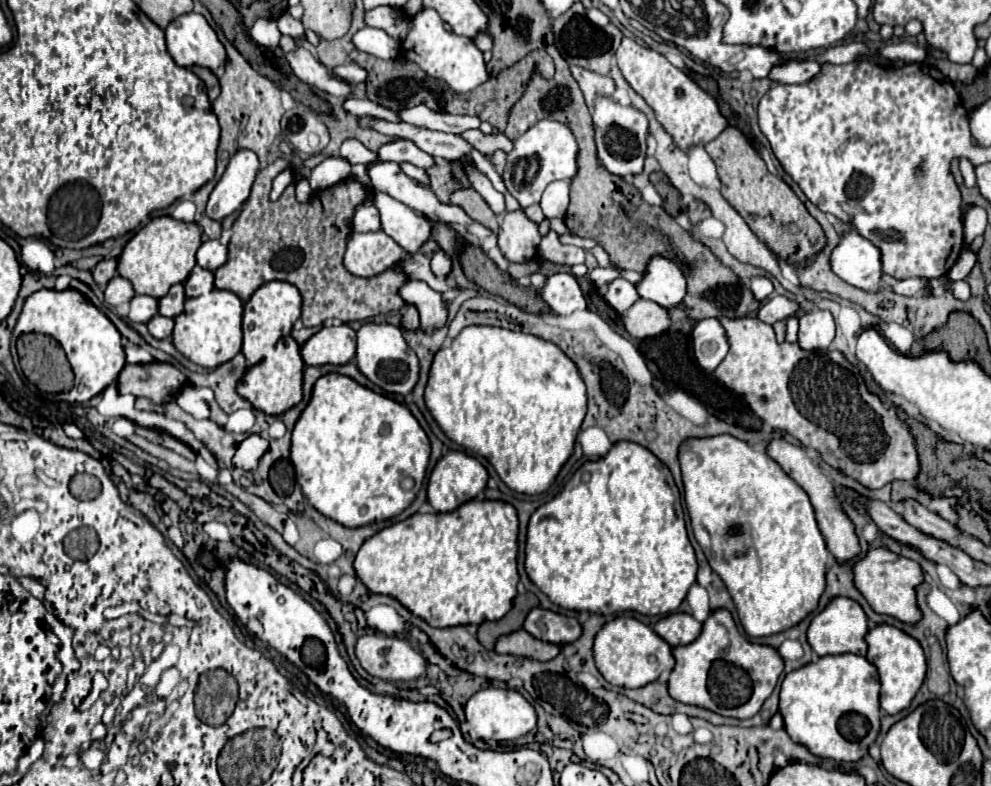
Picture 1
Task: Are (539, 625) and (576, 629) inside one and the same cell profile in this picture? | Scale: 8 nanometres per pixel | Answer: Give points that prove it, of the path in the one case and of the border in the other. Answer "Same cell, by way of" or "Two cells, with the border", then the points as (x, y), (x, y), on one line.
Same cell, by way of (540, 623)

